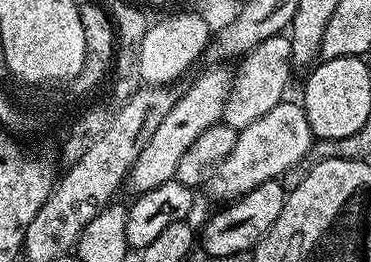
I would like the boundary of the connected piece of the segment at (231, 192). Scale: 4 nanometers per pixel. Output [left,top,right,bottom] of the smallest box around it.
[205,101,313,200]

